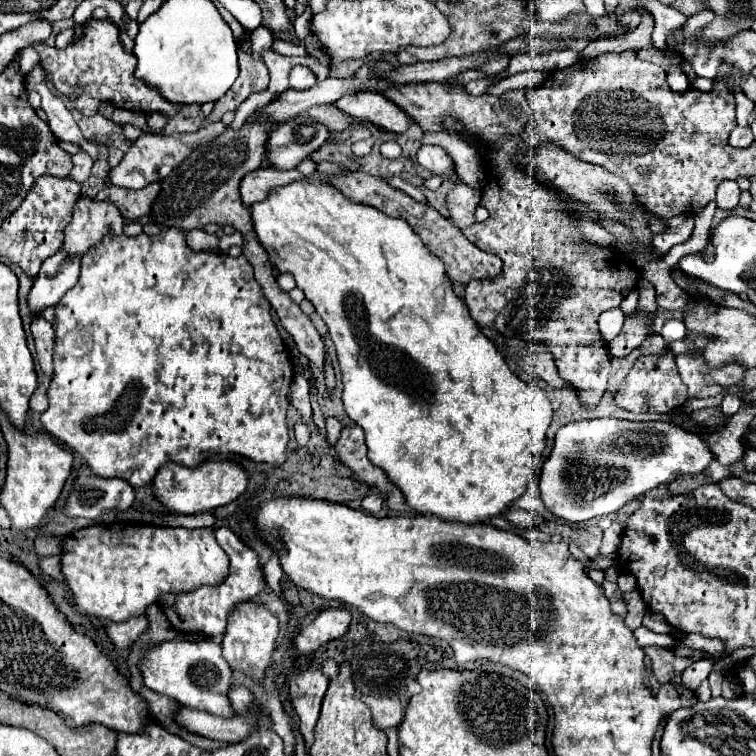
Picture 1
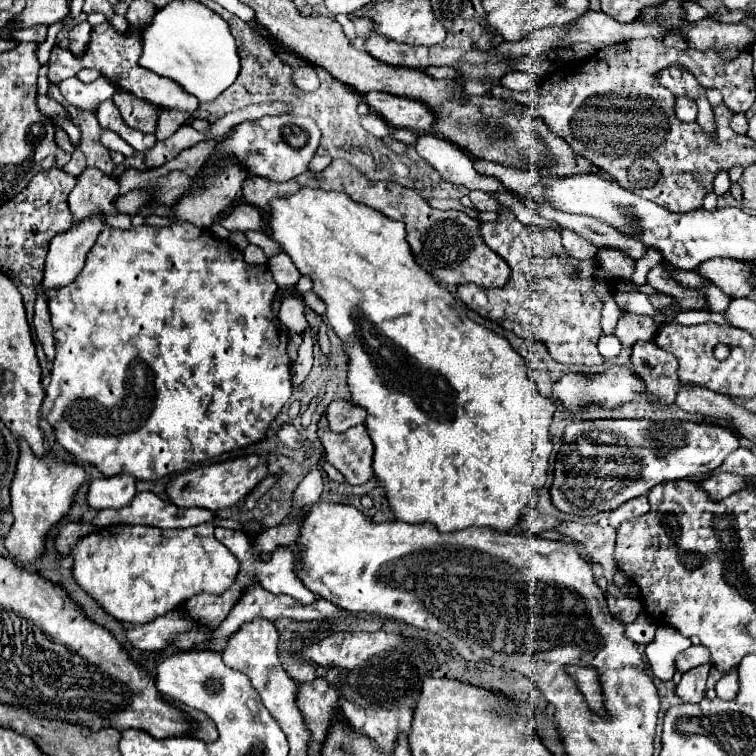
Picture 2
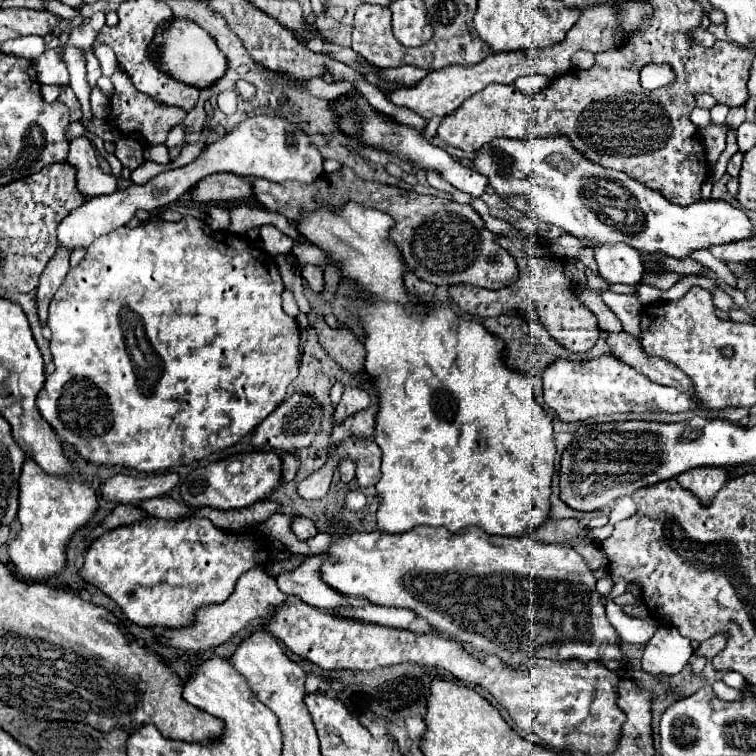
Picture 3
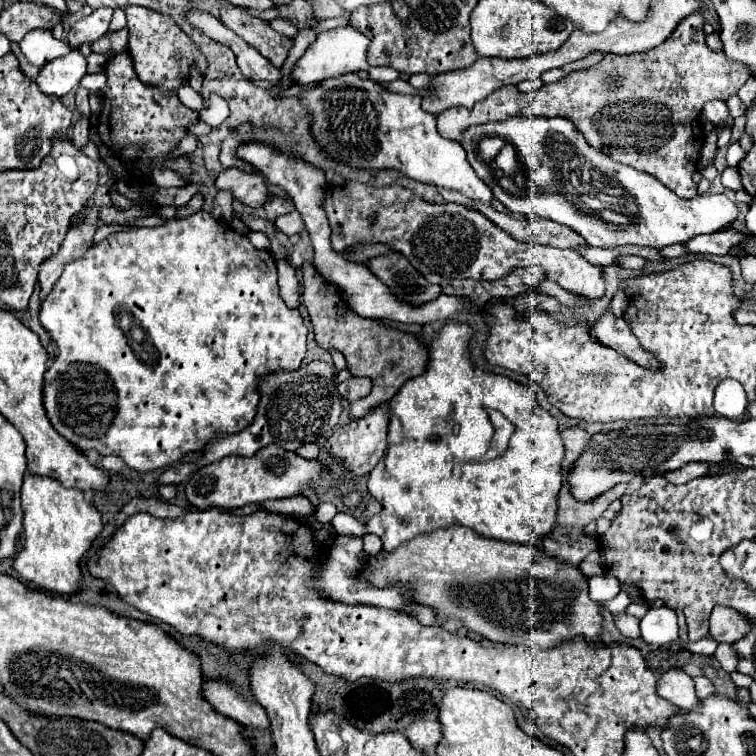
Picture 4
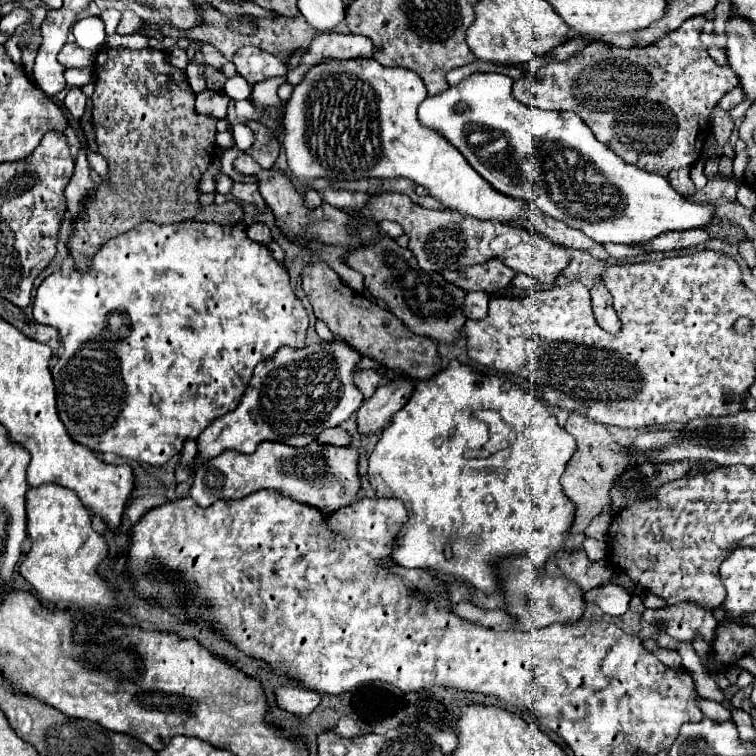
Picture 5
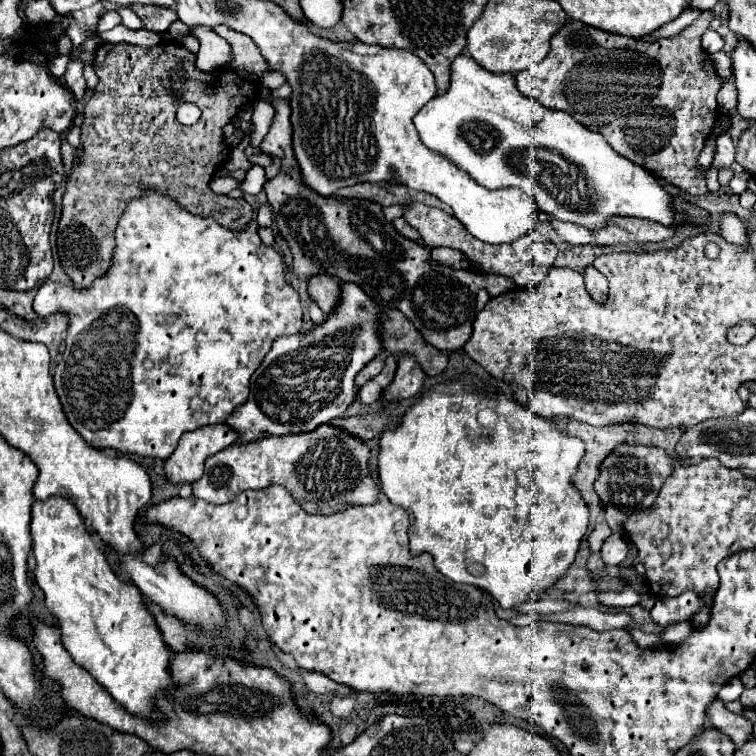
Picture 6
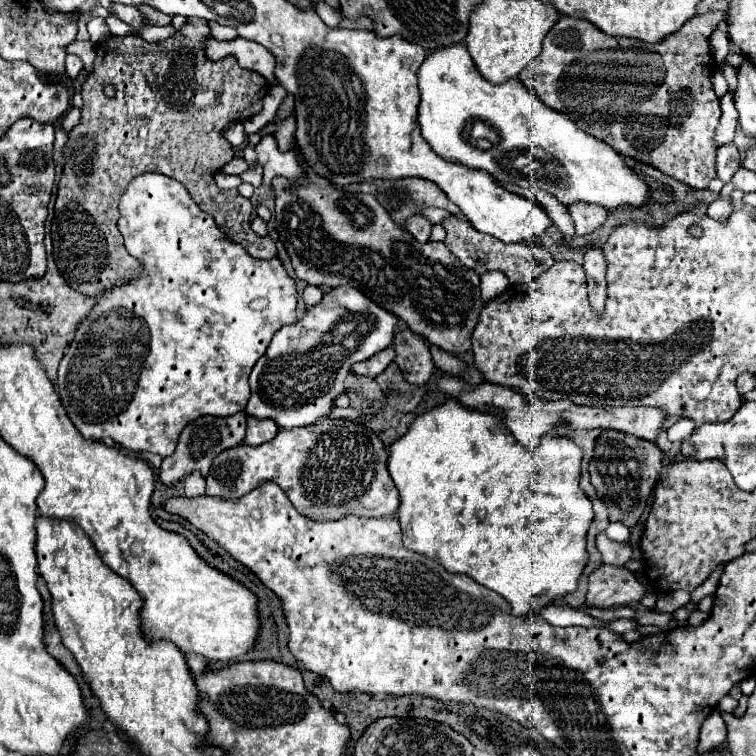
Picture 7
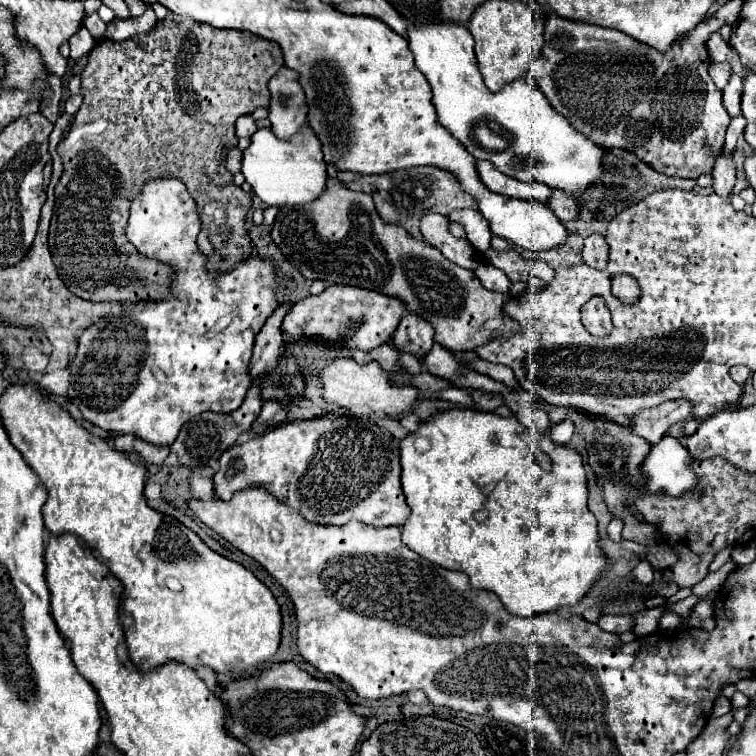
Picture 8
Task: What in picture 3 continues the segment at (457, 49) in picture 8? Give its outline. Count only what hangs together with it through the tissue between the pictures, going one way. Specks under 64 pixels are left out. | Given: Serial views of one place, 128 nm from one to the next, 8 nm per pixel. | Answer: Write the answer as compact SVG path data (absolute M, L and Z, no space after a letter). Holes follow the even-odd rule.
M552 136L552 138L534 138L534 140L508 140L500 138L492 144L486 144L486 148L476 150L474 170L480 170L490 186L500 196L514 196L524 194L534 204L534 218L546 224L554 224L562 228L564 232L580 238L582 242L588 242L592 248L606 242L624 242L640 252L656 252L670 258L688 258L694 250L706 250L720 244L730 244L738 240L754 238L752 222L748 220L746 212L724 202L724 200L700 200L692 206L676 206L670 204L660 192L650 192L648 188L642 188L636 180L628 178L624 172L616 172L610 168L602 168L598 164L592 164L580 152L568 144L564 136Z

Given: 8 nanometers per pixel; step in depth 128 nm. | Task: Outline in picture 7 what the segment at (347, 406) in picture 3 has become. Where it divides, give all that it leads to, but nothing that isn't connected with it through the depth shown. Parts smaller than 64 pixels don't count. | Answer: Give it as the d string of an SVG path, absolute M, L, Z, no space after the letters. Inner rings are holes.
M390 346L390 348L382 350L382 352L378 352L374 358L368 358L366 362L354 364L354 366L352 366L352 372L354 372L356 376L370 376L370 378L374 378L376 374L384 372L386 366L388 366L392 360L394 360L394 348Z

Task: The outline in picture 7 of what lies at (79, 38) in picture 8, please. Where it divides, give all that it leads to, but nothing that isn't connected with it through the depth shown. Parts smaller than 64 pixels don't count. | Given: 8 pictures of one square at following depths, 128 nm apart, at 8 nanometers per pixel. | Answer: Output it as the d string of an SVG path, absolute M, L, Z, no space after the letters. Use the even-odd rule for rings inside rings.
M68 54L66 56L66 74L68 74L68 78L76 80L80 72L82 72L82 60L74 54Z

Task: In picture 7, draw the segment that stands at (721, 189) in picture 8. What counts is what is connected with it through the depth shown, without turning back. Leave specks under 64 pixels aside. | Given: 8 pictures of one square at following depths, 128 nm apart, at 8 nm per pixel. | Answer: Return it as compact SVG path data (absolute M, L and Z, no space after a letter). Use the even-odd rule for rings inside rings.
M728 182L728 184L724 184L724 188L722 188L722 198L718 198L716 202L712 202L710 206L708 206L708 210L706 210L706 214L710 216L710 218L714 218L714 220L718 220L718 222L726 222L728 218L730 218L730 214L732 214L732 206L730 206L730 192L734 190L734 184L732 182Z

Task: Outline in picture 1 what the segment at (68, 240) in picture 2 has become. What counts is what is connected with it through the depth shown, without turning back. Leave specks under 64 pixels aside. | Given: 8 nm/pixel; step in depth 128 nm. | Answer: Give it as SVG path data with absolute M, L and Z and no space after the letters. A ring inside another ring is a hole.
M62 250L50 256L42 264L38 276L34 278L34 286L28 294L28 308L32 316L38 316L46 308L56 306L60 298L76 284L78 274L80 274L80 258L64 256Z

